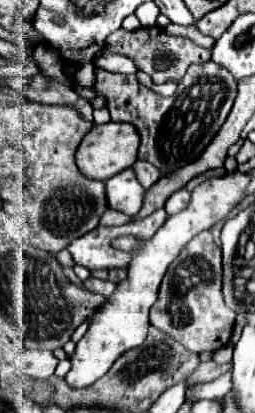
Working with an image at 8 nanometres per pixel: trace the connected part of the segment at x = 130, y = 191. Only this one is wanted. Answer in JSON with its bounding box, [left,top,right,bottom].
[106,168,144,216]

